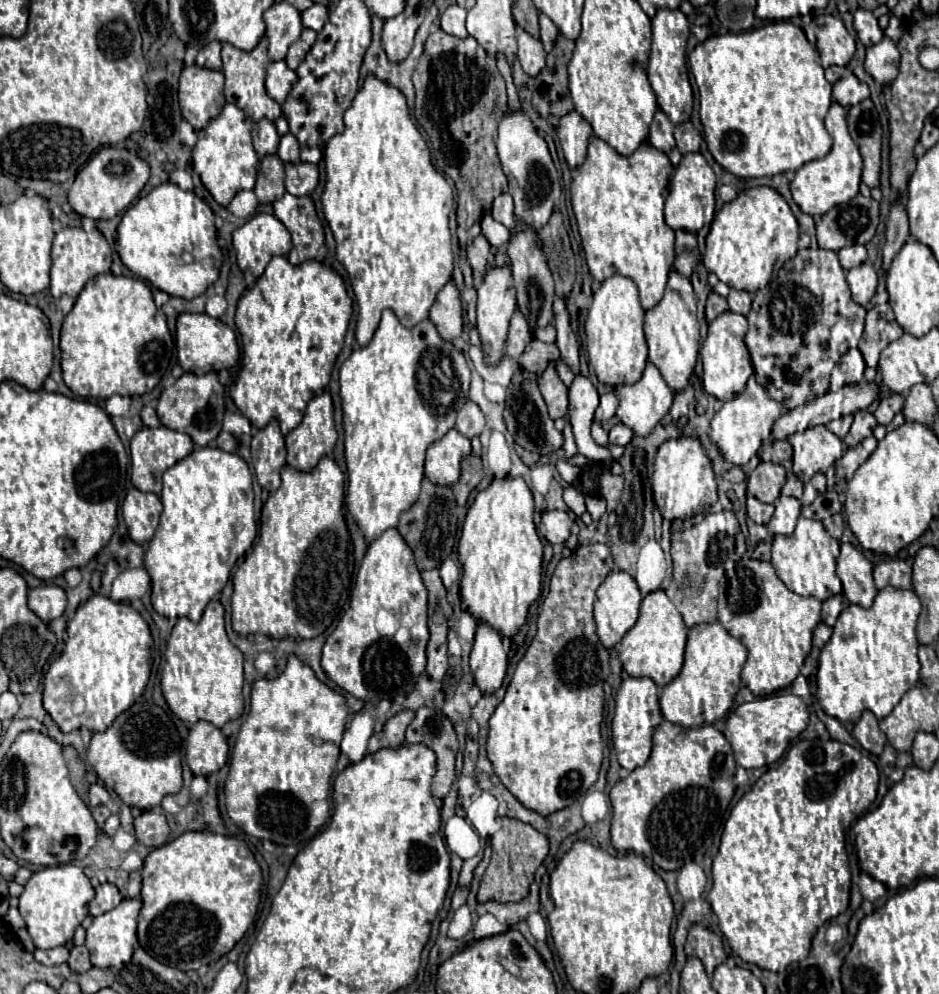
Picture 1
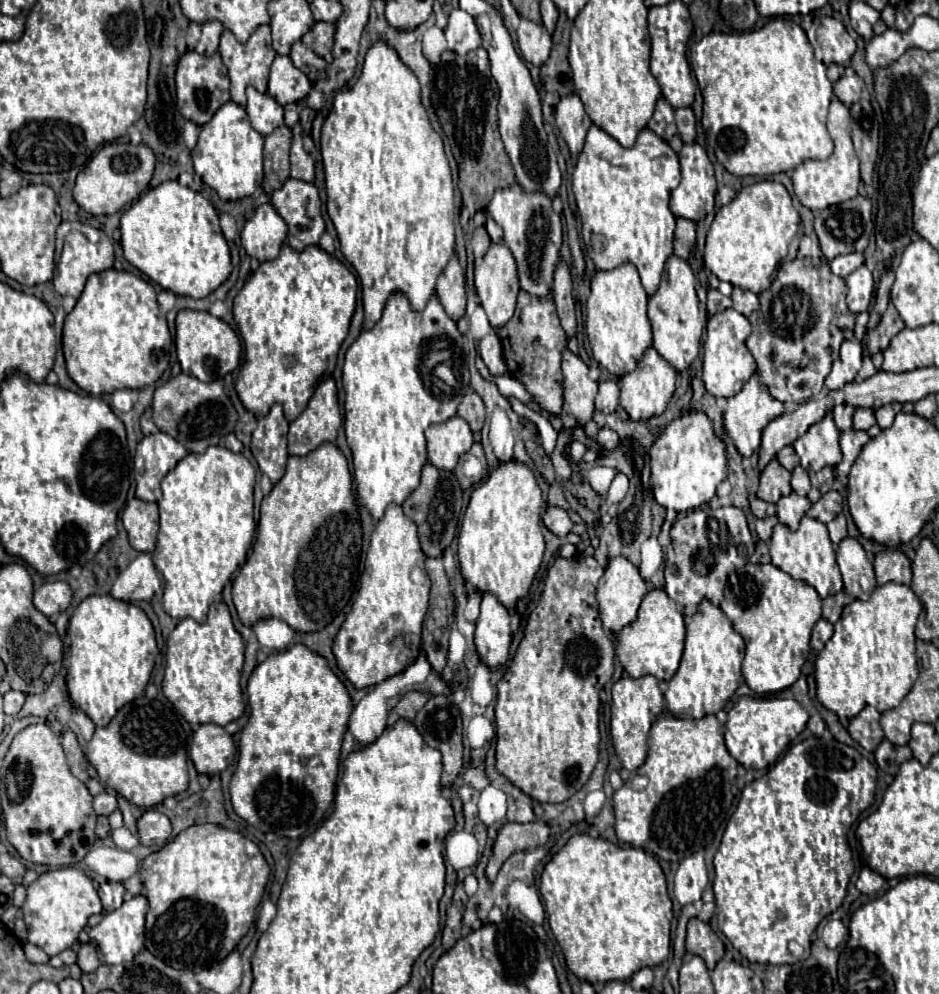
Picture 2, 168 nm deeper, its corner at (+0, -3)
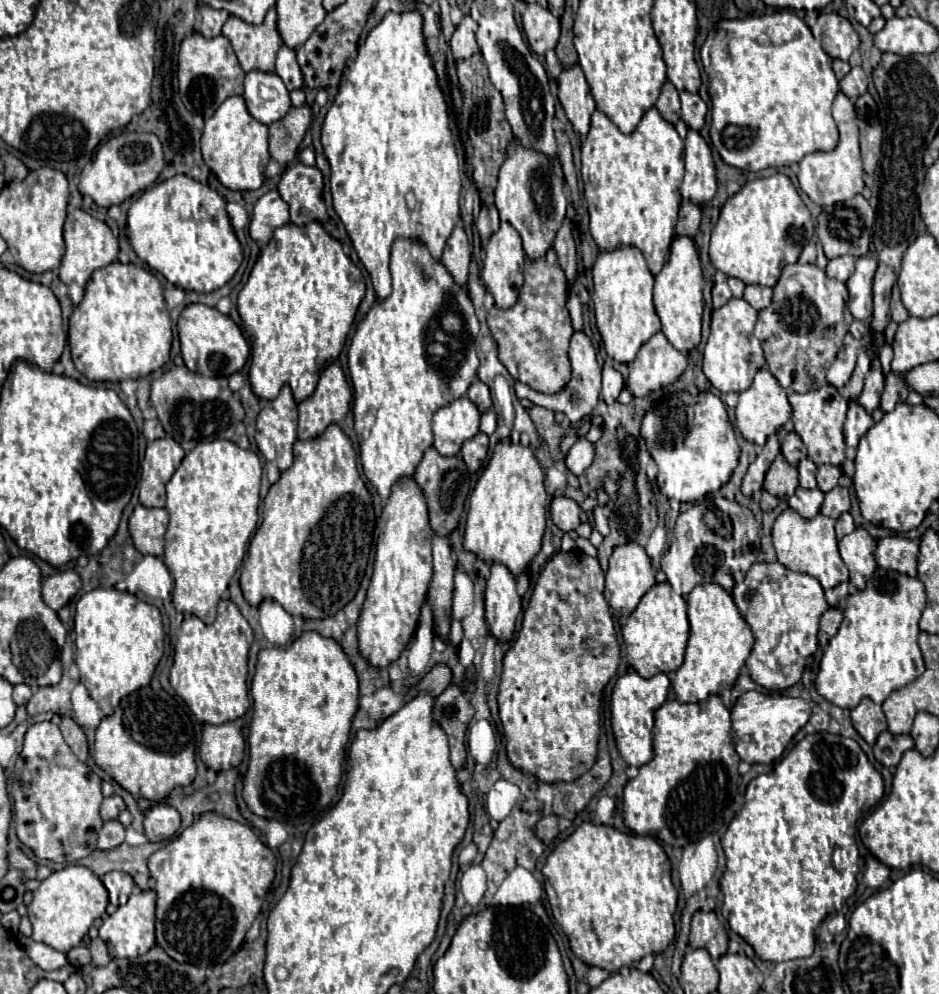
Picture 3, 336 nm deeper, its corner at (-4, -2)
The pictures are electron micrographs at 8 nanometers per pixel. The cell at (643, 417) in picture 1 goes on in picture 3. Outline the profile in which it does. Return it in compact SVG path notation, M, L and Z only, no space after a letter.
M659 331L641 345L635 361L629 363L631 373L627 379L627 389L635 397L645 397L647 393L673 383L685 367L687 355L677 351Z

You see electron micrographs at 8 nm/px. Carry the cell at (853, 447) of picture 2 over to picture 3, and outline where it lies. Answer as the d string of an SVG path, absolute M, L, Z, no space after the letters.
M851 401L849 411L847 411L847 421L845 421L845 443L847 443L847 447L855 449L859 437L863 433L867 433L867 429L871 429L871 425L875 425L873 417L859 405L859 401Z

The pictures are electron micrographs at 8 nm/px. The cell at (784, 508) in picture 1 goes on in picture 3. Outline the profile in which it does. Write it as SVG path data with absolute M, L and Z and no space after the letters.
M797 487L797 491L789 497L789 507L793 507L805 519L813 519L823 505L823 497L825 495L819 489Z

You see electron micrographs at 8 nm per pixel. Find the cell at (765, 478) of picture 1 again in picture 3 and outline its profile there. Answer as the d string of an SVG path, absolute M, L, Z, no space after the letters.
M779 453L765 475L765 485L763 485L763 489L765 489L767 493L775 495L777 499L789 499L791 493L795 493L797 485L799 485L797 467L789 465L789 463L785 461L785 457Z

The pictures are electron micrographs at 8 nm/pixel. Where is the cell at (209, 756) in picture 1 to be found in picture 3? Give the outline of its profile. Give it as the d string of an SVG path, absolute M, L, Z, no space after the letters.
M235 723L205 725L199 755L209 769L233 769L243 761L245 739Z

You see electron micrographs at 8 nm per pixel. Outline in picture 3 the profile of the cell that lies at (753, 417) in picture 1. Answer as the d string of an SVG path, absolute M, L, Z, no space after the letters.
M759 369L755 375L753 385L739 395L739 403L735 407L735 419L737 419L737 429L747 441L753 441L757 445L765 445L767 437L777 433L793 415L793 407L787 401L785 389L779 385L779 381L773 377L769 369Z

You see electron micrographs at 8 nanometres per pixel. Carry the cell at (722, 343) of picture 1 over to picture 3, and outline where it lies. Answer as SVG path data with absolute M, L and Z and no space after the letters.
M731 297L711 315L711 333L703 349L703 373L721 393L741 393L751 383L755 373L765 365L765 355L759 339L753 335L757 311L745 301Z

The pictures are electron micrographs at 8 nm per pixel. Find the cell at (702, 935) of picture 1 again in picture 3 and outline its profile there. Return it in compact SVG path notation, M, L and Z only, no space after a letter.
M713 911L695 913L695 917L691 921L691 935L689 935L689 945L693 949L703 947L717 961L721 955L727 953L728 942L728 933Z

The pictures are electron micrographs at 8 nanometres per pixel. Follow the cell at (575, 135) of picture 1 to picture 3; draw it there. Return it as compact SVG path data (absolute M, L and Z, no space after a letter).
M579 65L565 67L559 75L559 101L575 131L583 137L589 131L589 119L595 111L595 99Z

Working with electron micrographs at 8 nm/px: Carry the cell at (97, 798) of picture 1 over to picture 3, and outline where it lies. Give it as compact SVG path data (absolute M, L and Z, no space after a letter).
M119 795L105 797L103 803L101 803L101 819L103 819L103 821L117 819L123 809L125 809L125 803L123 803L123 799L121 799Z

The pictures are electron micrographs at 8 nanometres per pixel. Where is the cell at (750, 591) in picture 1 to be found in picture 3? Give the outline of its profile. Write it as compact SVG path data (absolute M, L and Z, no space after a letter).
M755 563L755 565L751 565L749 573L745 575L745 583L735 584L731 594L741 615L745 617L745 621L749 623L749 627L755 635L755 645L745 663L751 679L769 691L789 689L791 685L795 685L801 679L807 657L817 651L819 619L829 609L825 595L823 595L823 587L819 585L819 581L815 577L811 577L807 573L789 571L781 563Z

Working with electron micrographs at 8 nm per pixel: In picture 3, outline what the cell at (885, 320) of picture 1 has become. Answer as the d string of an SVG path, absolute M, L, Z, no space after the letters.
M895 285L893 297L891 297L891 319L893 319L895 323L903 323L907 317L909 317L909 313L907 313L907 309L905 309L903 303L901 303L901 295L899 295L899 289L897 289L897 285Z

